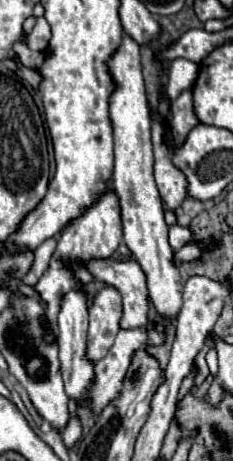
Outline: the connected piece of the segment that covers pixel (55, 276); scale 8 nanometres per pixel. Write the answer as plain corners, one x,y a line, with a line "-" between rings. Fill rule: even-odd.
51,259
49,269
43,273
43,277
39,279
39,283
35,285
35,289
39,291
41,301
45,303
45,317
51,323
51,331
55,331
55,317
59,313
59,303
63,299
63,295
75,287
79,287
81,283
73,277
73,273
69,271
67,263
59,263
59,259

